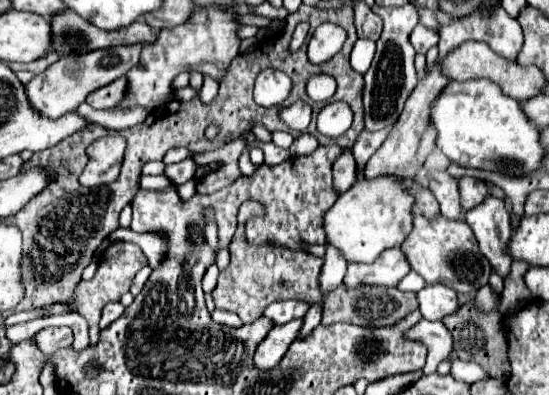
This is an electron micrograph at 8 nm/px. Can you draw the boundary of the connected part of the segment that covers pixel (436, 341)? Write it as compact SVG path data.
M422 318L414 328L410 328L408 338L412 340L420 340L424 342L424 346L428 348L428 358L426 358L426 366L424 366L424 374L430 374L436 370L436 366L446 360L452 350L454 350L454 342L452 342L452 334L450 330L442 324L442 322L430 322L426 318Z

